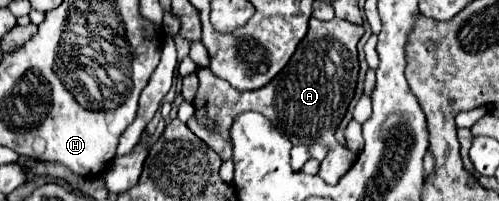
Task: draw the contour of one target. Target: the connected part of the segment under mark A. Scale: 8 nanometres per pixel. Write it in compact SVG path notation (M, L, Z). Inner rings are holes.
M317 18L309 20L309 30L301 44L297 46L295 54L291 56L289 64L261 90L237 92L225 80L213 76L209 70L199 70L199 92L193 102L195 106L195 122L187 122L191 132L203 140L227 161L232 157L232 144L229 136L229 124L235 114L245 110L261 112L279 132L283 132L291 144L309 144L317 142L325 146L329 158L335 158L335 166L331 166L327 174L327 182L335 184L355 162L355 154L349 152L343 144L337 142L335 132L339 122L343 120L349 102L355 96L357 74L359 74L359 60L357 60L357 42L363 36L363 26L351 24L341 18L333 18L329 22L321 22ZM205 120L213 120L217 124L217 132L207 130Z

